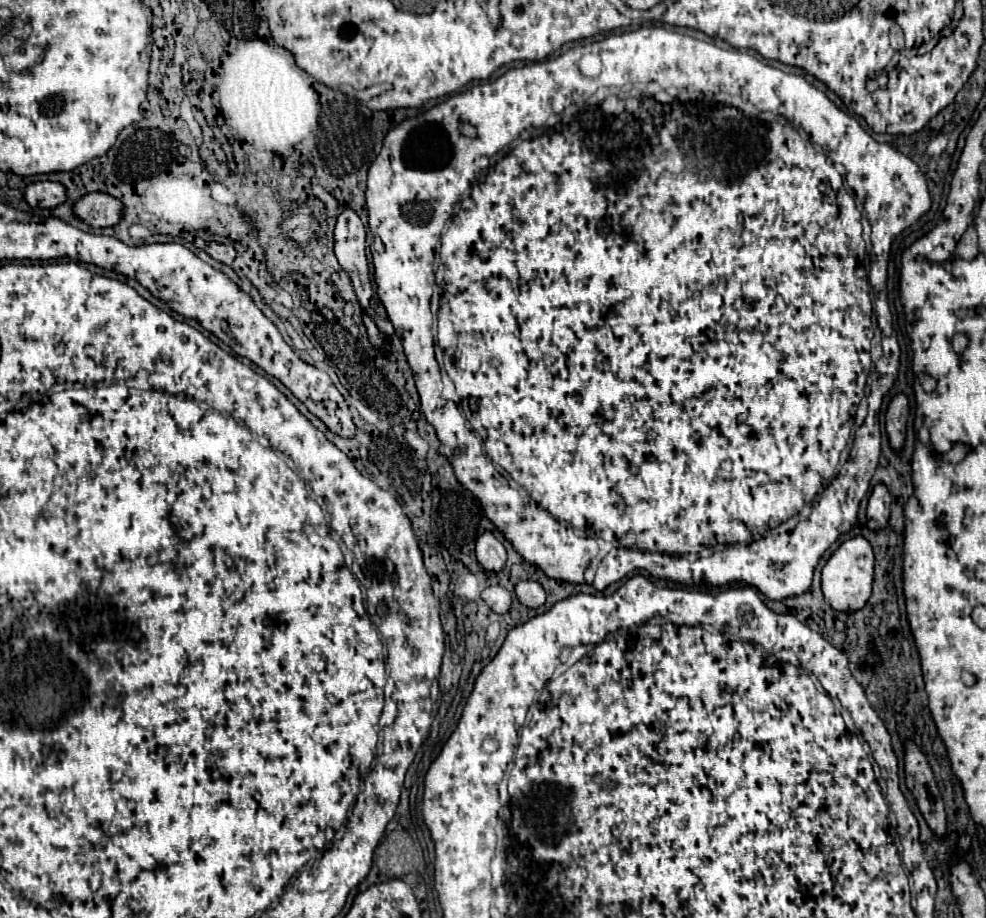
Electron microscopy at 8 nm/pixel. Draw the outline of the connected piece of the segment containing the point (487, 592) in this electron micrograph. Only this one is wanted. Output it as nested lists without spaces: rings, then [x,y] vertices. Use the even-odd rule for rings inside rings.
[[[490,585],[482,591],[482,599],[488,603],[488,607],[500,615],[508,613],[512,605],[512,593],[502,585]]]

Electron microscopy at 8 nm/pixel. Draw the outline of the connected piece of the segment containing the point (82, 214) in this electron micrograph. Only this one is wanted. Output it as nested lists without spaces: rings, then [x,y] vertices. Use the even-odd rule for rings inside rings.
[[[88,193],[78,201],[74,213],[92,227],[112,227],[122,221],[124,205],[108,193]]]

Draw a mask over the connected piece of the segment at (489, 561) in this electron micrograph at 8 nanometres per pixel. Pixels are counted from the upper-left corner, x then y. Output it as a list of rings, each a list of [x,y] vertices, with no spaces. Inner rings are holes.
[[[484,531],[478,537],[475,553],[482,567],[490,572],[500,572],[502,570],[502,563],[500,561],[502,562],[503,559],[505,565],[507,560],[507,552],[504,549],[504,545],[502,545],[502,541],[494,533],[490,533],[490,531]]]

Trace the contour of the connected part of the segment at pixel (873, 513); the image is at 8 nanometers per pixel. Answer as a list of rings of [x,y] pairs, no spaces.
[[[884,483],[874,485],[872,495],[868,499],[868,509],[866,509],[868,529],[880,531],[882,527],[886,527],[888,517],[890,517],[890,503],[892,503],[892,497],[890,497],[886,485]]]

